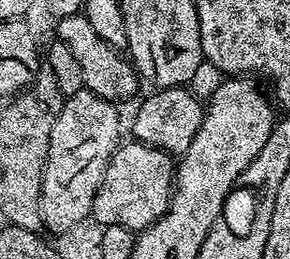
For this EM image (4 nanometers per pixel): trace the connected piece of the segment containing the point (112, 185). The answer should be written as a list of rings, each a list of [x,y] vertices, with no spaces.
[[[139,142],[121,143],[104,171],[98,194],[92,203],[91,219],[97,224],[143,230],[162,218],[172,200],[174,160],[160,148]]]

